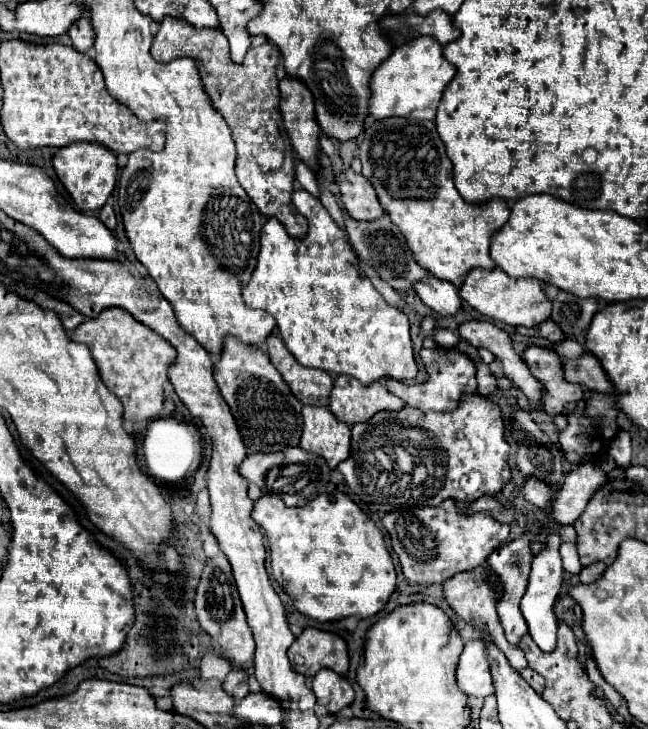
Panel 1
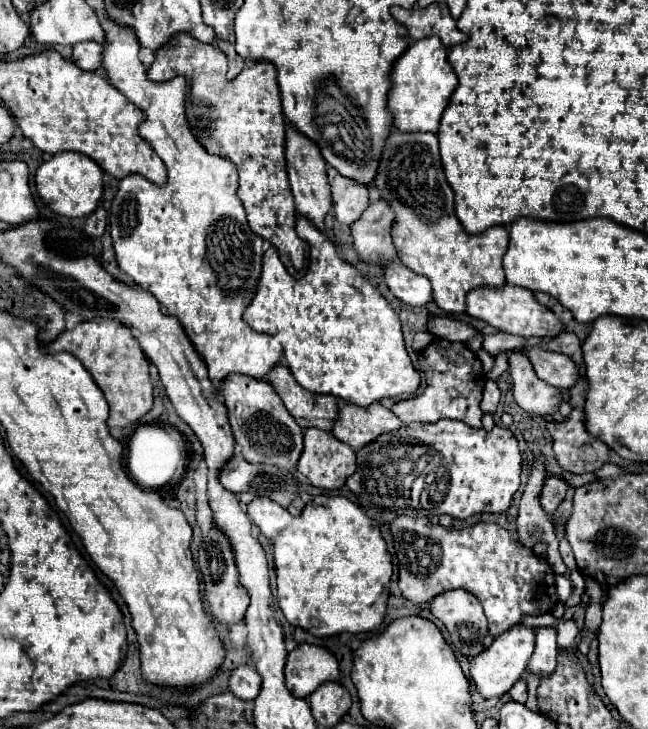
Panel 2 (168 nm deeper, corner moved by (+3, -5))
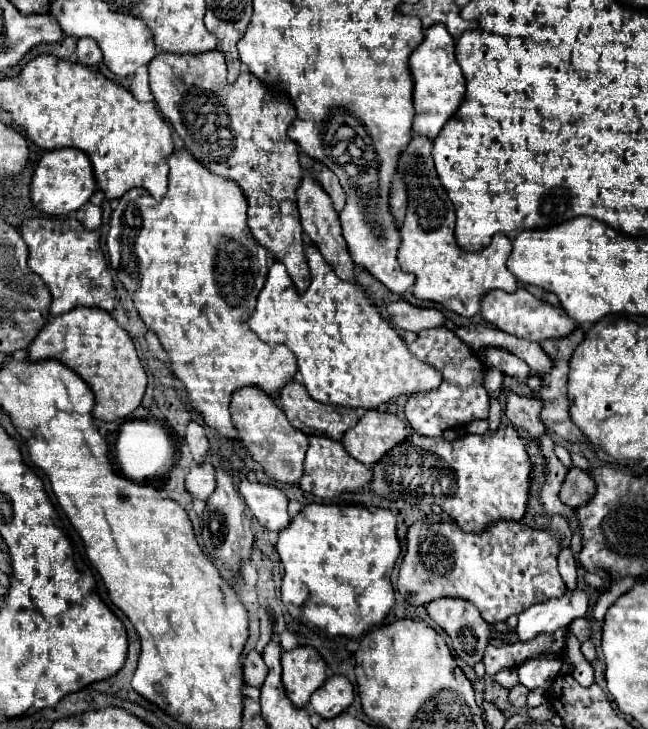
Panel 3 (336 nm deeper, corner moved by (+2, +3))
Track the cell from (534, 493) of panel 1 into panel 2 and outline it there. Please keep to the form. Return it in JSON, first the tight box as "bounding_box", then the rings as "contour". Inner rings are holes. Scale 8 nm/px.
{"bounding_box":[540,476,566,516],"contour":[[[554,476],[546,478],[542,494],[540,494],[540,504],[542,504],[542,508],[548,516],[552,516],[556,512],[556,508],[560,506],[564,494],[566,494],[566,482],[564,480],[554,478]]]}

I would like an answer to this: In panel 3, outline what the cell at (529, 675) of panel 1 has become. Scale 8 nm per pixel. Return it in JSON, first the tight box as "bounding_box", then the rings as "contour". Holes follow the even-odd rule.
{"bounding_box":[509,684,529,708],"contour":[[[517,684],[511,692],[509,692],[509,702],[511,702],[511,706],[515,706],[515,708],[525,708],[525,700],[527,700],[527,694],[529,694],[529,690],[527,688],[523,688],[521,684]]]}

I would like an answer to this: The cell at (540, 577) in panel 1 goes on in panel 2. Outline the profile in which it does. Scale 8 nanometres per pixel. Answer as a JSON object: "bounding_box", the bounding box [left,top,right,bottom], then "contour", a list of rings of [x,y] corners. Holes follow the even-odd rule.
{"bounding_box":[528,628,558,676],"contour":[[[536,628],[536,650],[528,662],[528,672],[546,676],[554,670],[556,666],[556,654],[558,654],[558,644],[556,644],[556,628]]]}

